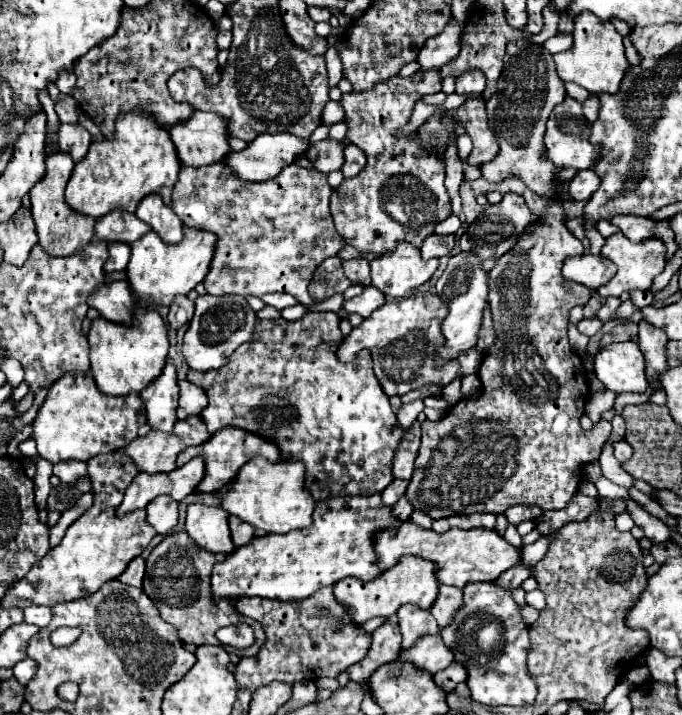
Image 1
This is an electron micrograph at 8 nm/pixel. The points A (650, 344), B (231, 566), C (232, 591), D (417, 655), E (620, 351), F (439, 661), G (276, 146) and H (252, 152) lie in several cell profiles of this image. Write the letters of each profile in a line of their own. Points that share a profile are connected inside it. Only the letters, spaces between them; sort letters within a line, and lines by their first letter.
A
B C
D F
E
G H

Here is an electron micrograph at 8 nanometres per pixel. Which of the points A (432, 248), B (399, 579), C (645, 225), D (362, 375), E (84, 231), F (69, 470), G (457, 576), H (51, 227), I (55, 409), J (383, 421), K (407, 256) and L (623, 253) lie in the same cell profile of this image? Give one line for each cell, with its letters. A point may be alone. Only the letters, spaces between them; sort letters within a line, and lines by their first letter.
A
B
C
D J
E H
F
G
I
K
L

